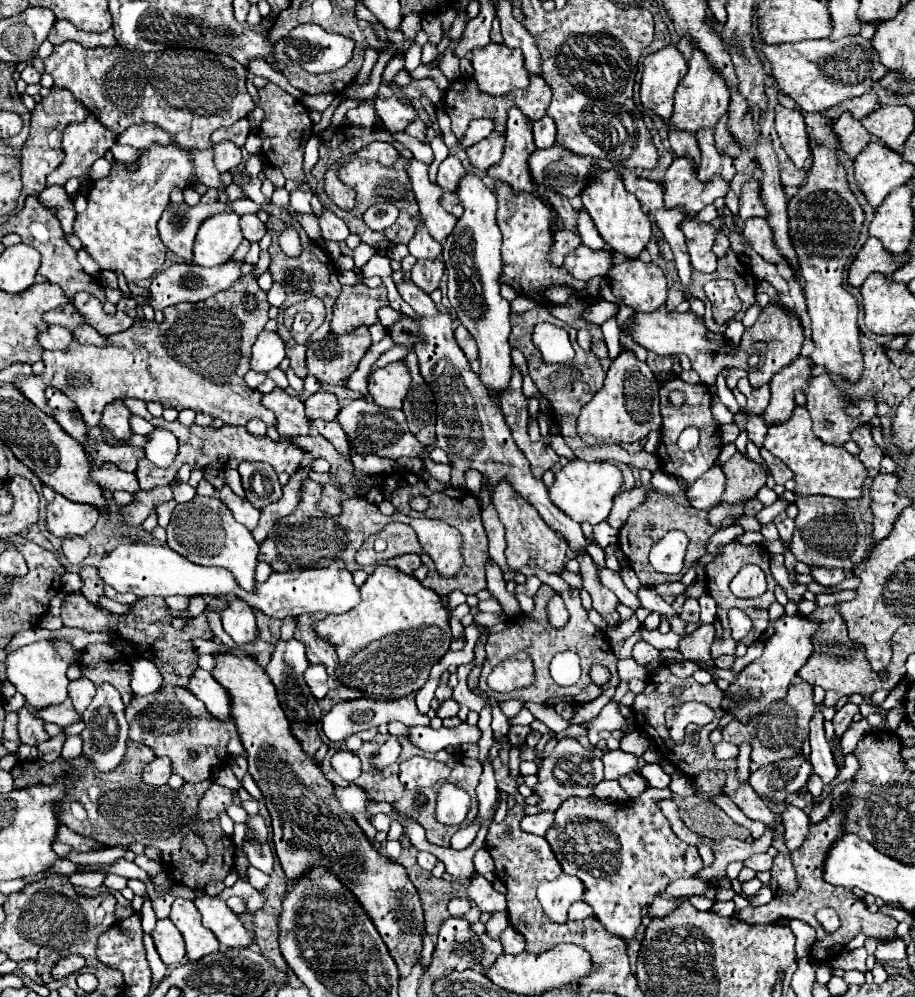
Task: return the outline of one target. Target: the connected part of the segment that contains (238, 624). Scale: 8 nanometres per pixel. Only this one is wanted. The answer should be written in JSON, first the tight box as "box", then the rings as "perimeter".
{"box":[220,598,258,644],"perimeter":[[[230,598],[228,600],[228,608],[224,608],[220,616],[222,616],[224,630],[234,638],[236,644],[250,642],[252,638],[258,636],[254,612],[244,600]]]}

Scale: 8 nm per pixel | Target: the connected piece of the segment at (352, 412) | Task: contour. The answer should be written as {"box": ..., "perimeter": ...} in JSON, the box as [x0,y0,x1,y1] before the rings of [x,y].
{"box":[338,400,450,484],"perimeter":[[[352,400],[342,406],[342,410],[338,414],[338,422],[358,452],[386,456],[390,460],[398,460],[400,456],[414,456],[414,458],[422,460],[422,470],[430,478],[436,478],[446,484],[450,482],[450,464],[436,464],[428,456],[426,446],[422,446],[416,440],[416,436],[408,430],[408,422],[406,422],[402,410],[384,410],[384,408],[378,408],[372,400]]]}

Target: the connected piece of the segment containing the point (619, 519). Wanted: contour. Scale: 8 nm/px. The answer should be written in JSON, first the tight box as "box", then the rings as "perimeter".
{"box":[606,488,646,528],"perimeter":[[[636,488],[636,490],[626,490],[626,492],[618,492],[618,496],[614,496],[614,504],[612,504],[612,512],[606,518],[606,522],[612,528],[622,528],[630,510],[636,508],[638,504],[642,504],[646,494],[646,488]]]}

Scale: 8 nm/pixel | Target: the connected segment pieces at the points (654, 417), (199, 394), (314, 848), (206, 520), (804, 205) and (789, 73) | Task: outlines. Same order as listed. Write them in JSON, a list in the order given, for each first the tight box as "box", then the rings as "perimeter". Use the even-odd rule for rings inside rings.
[{"box":[578,350,662,444],"perimeter":[[[630,350],[620,352],[612,362],[604,386],[582,408],[578,416],[578,434],[586,444],[632,444],[646,438],[652,430],[660,430],[662,418],[658,412],[658,380],[652,370],[640,362]]]},{"box":[14,274,276,426],"perimeter":[[[252,274],[242,276],[234,284],[234,288],[214,294],[210,300],[202,300],[194,304],[184,302],[184,304],[170,306],[164,310],[164,316],[166,318],[162,324],[142,320],[140,324],[134,324],[132,328],[128,328],[126,332],[108,336],[108,342],[104,346],[82,346],[78,342],[72,342],[62,352],[46,350],[42,356],[42,362],[46,364],[44,372],[32,374],[32,376],[18,376],[14,386],[22,392],[22,396],[26,396],[32,404],[36,404],[48,416],[54,416],[54,412],[46,402],[44,390],[56,388],[64,392],[68,398],[72,398],[78,404],[86,426],[96,426],[102,418],[104,406],[122,396],[140,398],[144,402],[156,400],[164,408],[172,408],[172,406],[176,410],[190,408],[194,412],[220,418],[228,426],[244,426],[252,418],[260,418],[266,426],[276,426],[276,416],[270,410],[266,410],[260,402],[262,394],[258,394],[256,390],[244,384],[244,374],[250,370],[252,344],[258,338],[258,334],[264,330],[264,324],[268,322],[267,292],[258,286],[257,279]],[[246,296],[254,296],[256,300],[256,308],[252,312],[248,312],[244,306]],[[78,376],[86,376],[88,382],[78,384],[78,386],[70,384],[70,378],[78,378]]]},{"box":[212,652,424,976],"perimeter":[[[216,652],[212,656],[216,660],[212,676],[226,688],[226,694],[232,700],[230,716],[236,722],[248,754],[248,772],[264,794],[272,818],[274,848],[286,878],[294,882],[306,868],[326,864],[326,868],[350,888],[362,908],[366,908],[370,920],[374,920],[400,976],[408,976],[422,952],[420,934],[424,930],[424,914],[420,896],[404,866],[378,854],[354,818],[342,810],[334,796],[334,784],[326,780],[322,768],[314,758],[308,758],[302,752],[300,742],[294,740],[290,722],[280,708],[276,688],[270,676],[266,676],[266,670],[250,656],[236,656],[234,652]]]},{"box":[166,496,258,592],"perimeter":[[[196,496],[192,502],[178,504],[174,508],[174,514],[170,518],[170,524],[166,528],[168,532],[168,546],[178,552],[180,556],[188,558],[194,564],[200,566],[218,566],[232,572],[232,576],[238,580],[240,588],[246,592],[254,592],[256,580],[256,558],[258,558],[258,544],[252,538],[250,530],[242,524],[238,524],[230,510],[218,500],[208,496]]]},{"box":[788,146,864,384],"perimeter":[[[826,146],[812,148],[812,166],[806,176],[806,184],[788,202],[788,216],[790,216],[790,238],[792,238],[792,244],[798,254],[800,272],[804,278],[804,298],[806,298],[808,314],[812,320],[814,352],[810,354],[810,360],[814,366],[824,366],[828,374],[838,374],[840,378],[856,384],[864,370],[860,342],[858,342],[860,332],[856,326],[858,304],[856,304],[856,298],[844,288],[844,274],[856,254],[854,246],[856,246],[856,240],[858,240],[858,234],[860,234],[860,228],[864,222],[864,212],[848,188],[846,172],[844,172],[836,152],[830,152]]]},{"box":[762,36,888,112],"perimeter":[[[844,36],[842,40],[802,40],[794,44],[762,44],[762,54],[772,66],[772,76],[778,88],[790,96],[804,112],[822,112],[842,100],[862,96],[870,90],[888,70],[882,68],[870,40]]]}]

